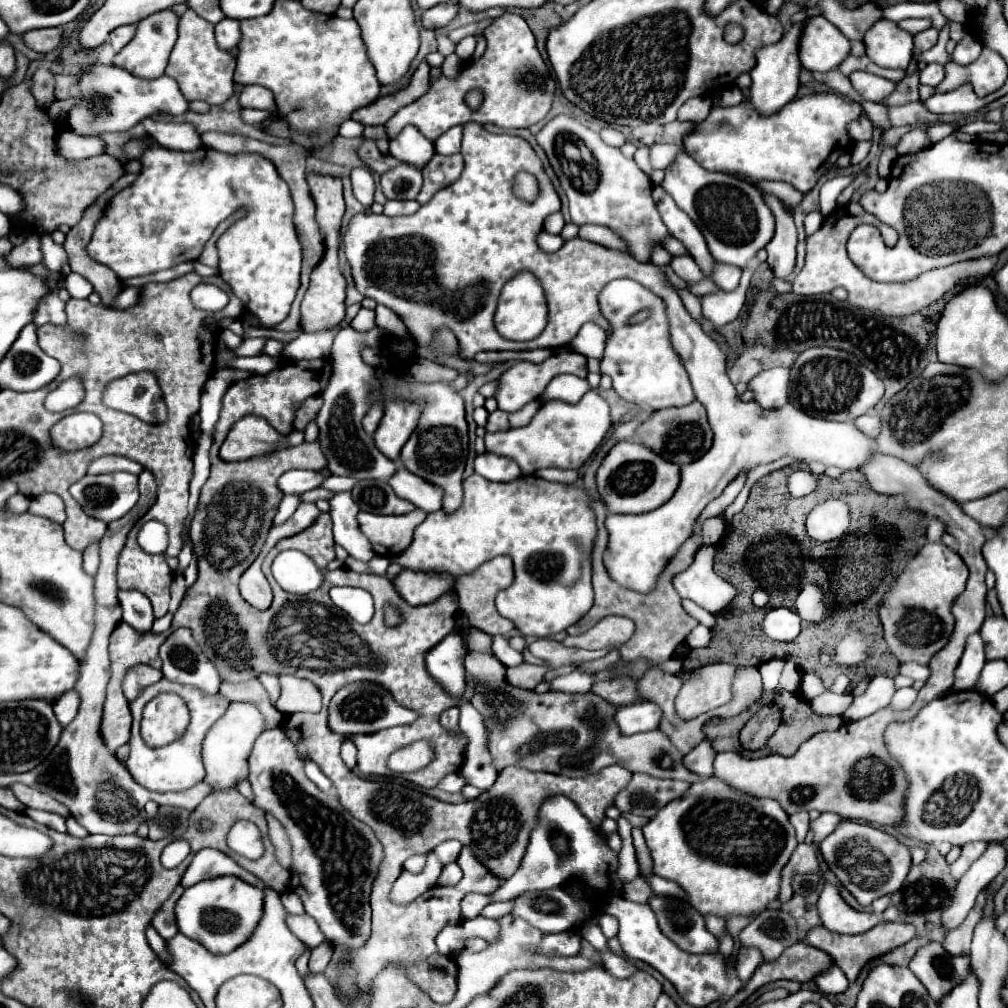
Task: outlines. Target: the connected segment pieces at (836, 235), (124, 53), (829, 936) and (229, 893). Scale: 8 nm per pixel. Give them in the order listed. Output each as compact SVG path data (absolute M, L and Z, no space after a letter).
M847 204L847 206L835 208L829 216L825 216L823 226L815 234L807 236L805 266L793 282L795 294L803 294L803 296L825 294L825 292L835 290L837 286L843 286L849 292L849 304L853 304L857 308L877 310L887 316L907 316L907 314L919 312L927 304L933 304L947 290L951 290L959 278L989 274L997 262L997 256L981 256L977 260L965 260L965 262L955 262L955 264L943 266L943 268L927 270L909 282L875 282L875 280L867 278L847 256L847 248L845 248L847 238L859 224L881 226L881 220L867 214L859 204Z
M161 10L143 18L141 22L137 22L137 32L133 40L115 56L113 64L125 68L127 72L139 78L159 78L165 72L169 54L177 42L177 24L179 16L173 10Z
M881 922L875 928L871 928L869 932L857 934L857 936L835 934L835 932L829 932L825 926L817 926L817 928L813 928L813 930L807 932L807 938L805 940L811 946L821 948L823 952L827 952L835 960L835 964L845 972L845 976L849 978L849 982L855 982L867 962L871 962L873 958L879 958L879 956L883 956L883 954L887 954L887 952L891 952L891 950L907 944L913 938L915 938L915 928L911 924L903 924L903 922Z
M211 878L203 880L183 892L175 906L179 932L193 938L213 954L229 954L239 948L257 928L263 912L263 892L239 878Z

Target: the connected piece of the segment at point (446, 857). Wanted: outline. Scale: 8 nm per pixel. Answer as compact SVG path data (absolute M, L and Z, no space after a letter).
M449 840L449 842L439 844L433 852L441 858L443 864L449 864L449 862L455 862L455 860L457 860L457 856L459 856L459 852L461 852L461 844Z

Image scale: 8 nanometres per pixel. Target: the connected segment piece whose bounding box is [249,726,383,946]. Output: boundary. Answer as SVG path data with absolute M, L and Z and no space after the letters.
M281 726L265 730L249 756L249 782L255 794L255 806L271 812L291 836L293 844L293 866L291 866L291 888L301 896L305 912L315 918L323 934L333 946L363 946L371 928L371 906L369 896L373 882L379 874L379 866L383 862L383 844L377 840L375 832L353 818L349 810L341 806L341 802L321 792L303 772L303 760L299 760L295 744L285 736Z

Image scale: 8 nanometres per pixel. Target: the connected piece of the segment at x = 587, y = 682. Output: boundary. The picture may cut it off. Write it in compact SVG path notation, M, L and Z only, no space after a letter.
M575 669L569 675L559 676L550 682L551 690L561 690L565 692L587 692L591 690L593 676L585 674L579 669Z

